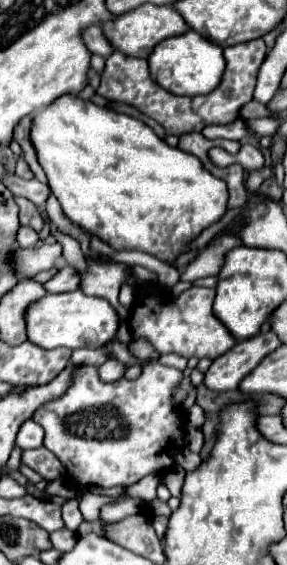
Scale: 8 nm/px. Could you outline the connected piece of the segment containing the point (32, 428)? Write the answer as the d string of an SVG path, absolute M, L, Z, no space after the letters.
M26 420L20 426L18 438L16 438L16 446L20 446L22 450L40 448L43 446L44 430L34 422L34 420Z

